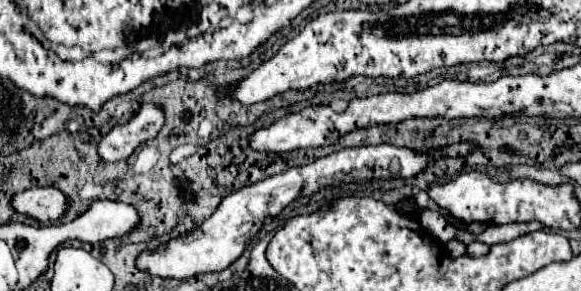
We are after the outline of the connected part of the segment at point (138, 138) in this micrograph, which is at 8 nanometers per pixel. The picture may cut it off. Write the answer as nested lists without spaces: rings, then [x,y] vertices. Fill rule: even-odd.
[[[144,103],[142,109],[122,125],[114,125],[98,145],[98,155],[104,161],[120,161],[134,153],[144,141],[152,141],[164,127],[166,117],[160,105]]]

